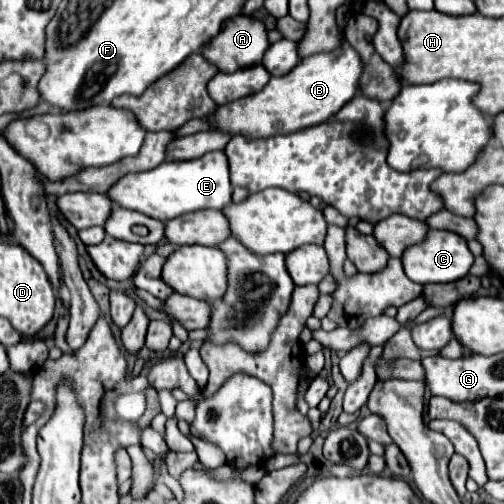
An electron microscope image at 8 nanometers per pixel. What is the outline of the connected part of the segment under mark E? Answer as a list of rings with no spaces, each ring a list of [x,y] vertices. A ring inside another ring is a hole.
[[[216,150],[194,160],[166,160],[160,164],[160,168],[152,168],[152,172],[134,172],[122,176],[108,188],[106,194],[116,206],[142,212],[162,222],[202,208],[222,210],[232,202],[228,158],[222,150]]]

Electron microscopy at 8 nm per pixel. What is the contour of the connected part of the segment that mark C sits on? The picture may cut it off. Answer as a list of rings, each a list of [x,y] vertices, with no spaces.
[[[428,230],[428,236],[422,244],[414,244],[404,250],[402,254],[404,272],[412,282],[428,284],[428,282],[452,282],[460,280],[468,274],[470,266],[474,264],[474,256],[466,246],[466,240],[462,236],[456,236],[454,232],[444,230]]]

